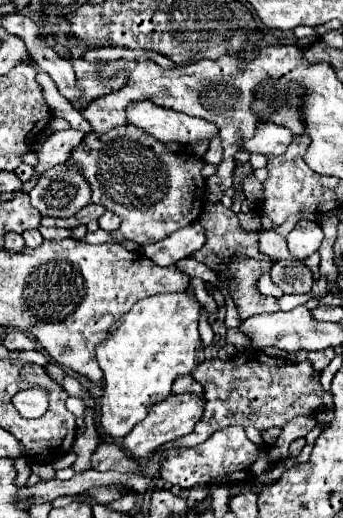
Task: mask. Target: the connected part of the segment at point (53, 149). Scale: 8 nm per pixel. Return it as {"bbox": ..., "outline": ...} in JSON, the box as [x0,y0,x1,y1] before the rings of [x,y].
{"bbox":[34,128,86,172],"outline":[[[68,128],[68,130],[62,130],[62,132],[52,132],[46,138],[46,142],[38,148],[40,162],[34,170],[46,172],[56,164],[64,164],[70,158],[72,150],[82,142],[84,136],[86,136],[84,132],[74,130],[74,128]]]}

